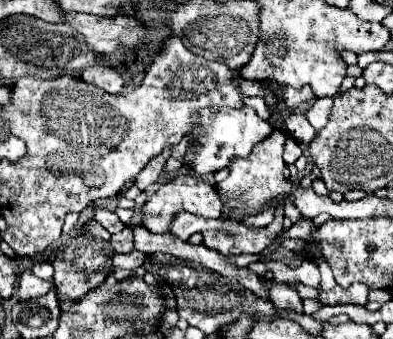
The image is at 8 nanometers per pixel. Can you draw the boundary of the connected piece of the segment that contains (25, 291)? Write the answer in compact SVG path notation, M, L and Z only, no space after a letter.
M30 269L24 271L18 279L18 287L16 287L16 297L20 301L26 301L26 299L34 299L34 297L40 297L44 293L48 293L50 289L54 287L52 281L44 281L44 279L38 279Z

